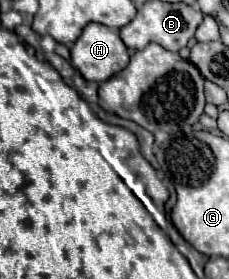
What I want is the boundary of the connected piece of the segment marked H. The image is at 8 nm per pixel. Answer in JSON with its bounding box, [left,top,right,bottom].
[72,24,128,84]

